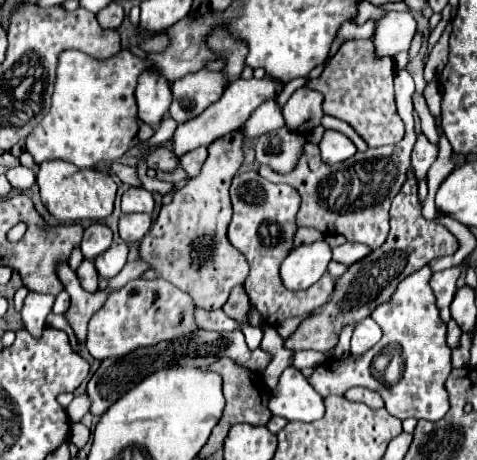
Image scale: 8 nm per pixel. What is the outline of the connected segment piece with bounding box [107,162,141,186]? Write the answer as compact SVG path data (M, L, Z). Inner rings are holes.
M113 162L107 170L109 170L111 174L115 174L121 182L129 184L129 186L141 186L141 184L139 184L139 178L137 178L137 172L135 172L135 168L131 168L131 166L123 166L123 164L119 164L119 162Z

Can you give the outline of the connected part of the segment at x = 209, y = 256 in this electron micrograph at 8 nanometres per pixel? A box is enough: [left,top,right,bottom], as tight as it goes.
[139,130,249,310]

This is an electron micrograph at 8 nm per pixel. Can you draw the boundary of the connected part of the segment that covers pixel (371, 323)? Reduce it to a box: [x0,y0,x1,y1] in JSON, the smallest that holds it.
[350,316,381,355]

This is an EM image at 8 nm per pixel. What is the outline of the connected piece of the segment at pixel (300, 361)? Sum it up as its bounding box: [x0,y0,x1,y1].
[293,350,327,370]

